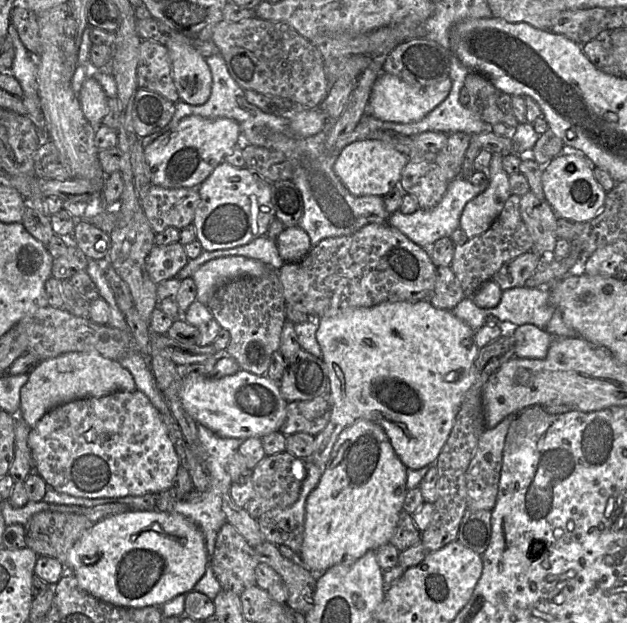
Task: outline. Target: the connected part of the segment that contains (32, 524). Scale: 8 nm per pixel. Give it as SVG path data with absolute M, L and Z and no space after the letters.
M41 511L24 525L26 545L39 556L58 559L67 568L70 549L94 523L80 514Z

